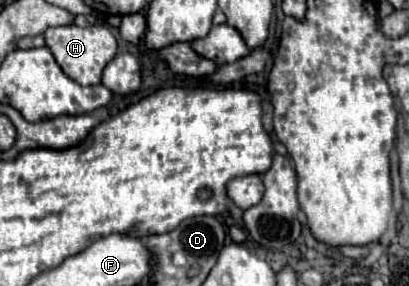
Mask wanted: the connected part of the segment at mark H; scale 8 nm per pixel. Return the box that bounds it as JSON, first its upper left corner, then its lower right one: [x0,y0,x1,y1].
[44,23,118,85]

